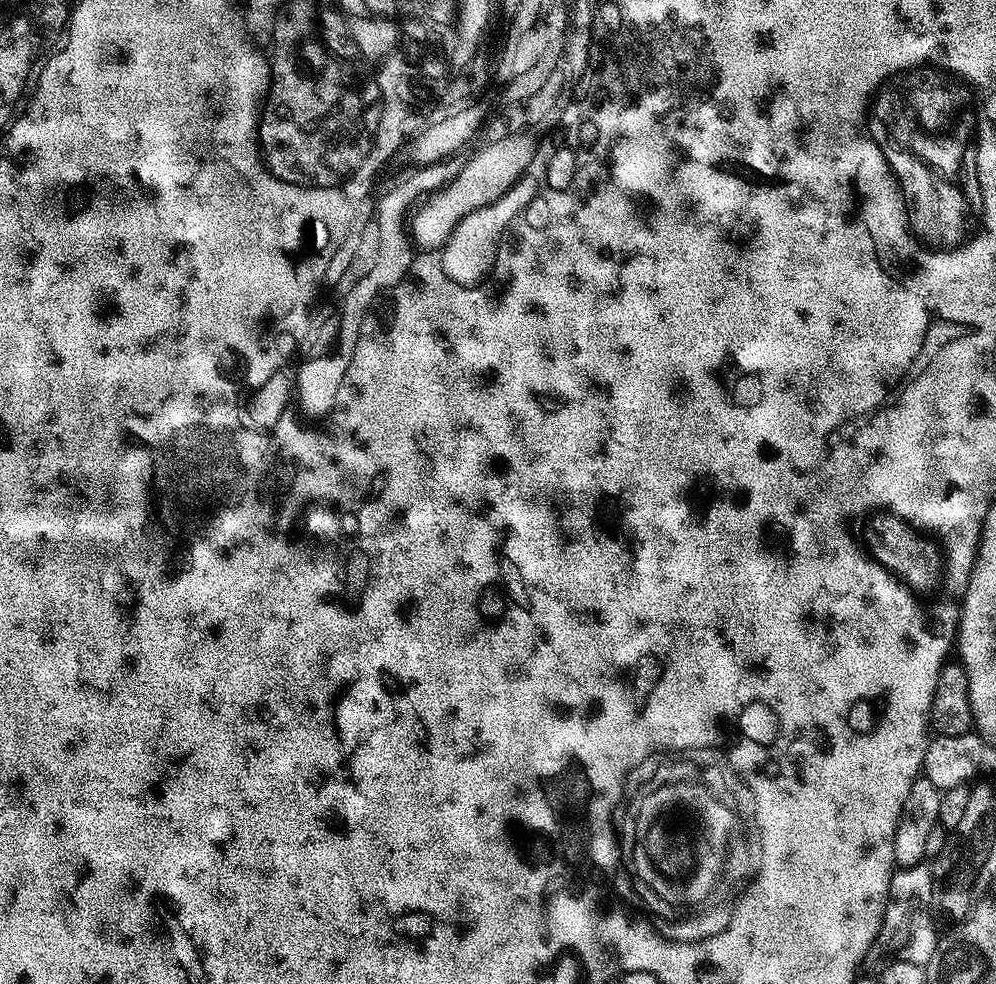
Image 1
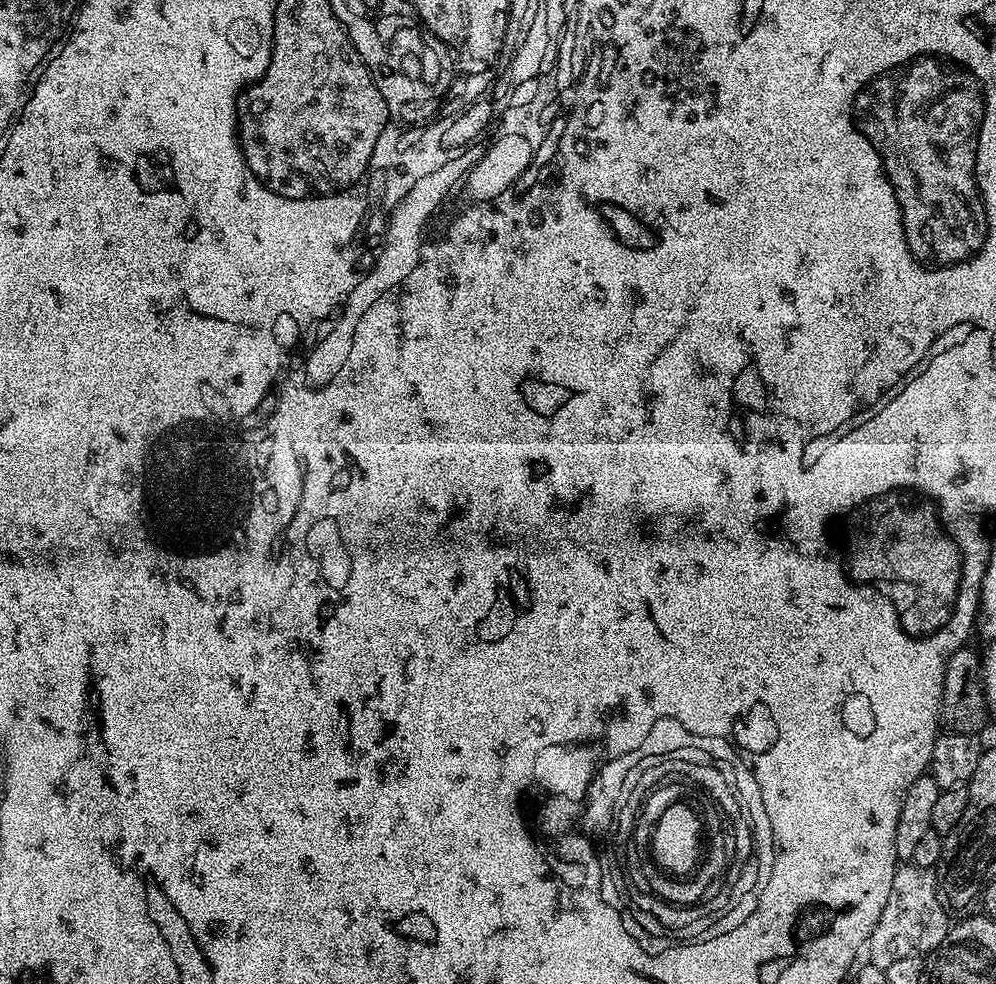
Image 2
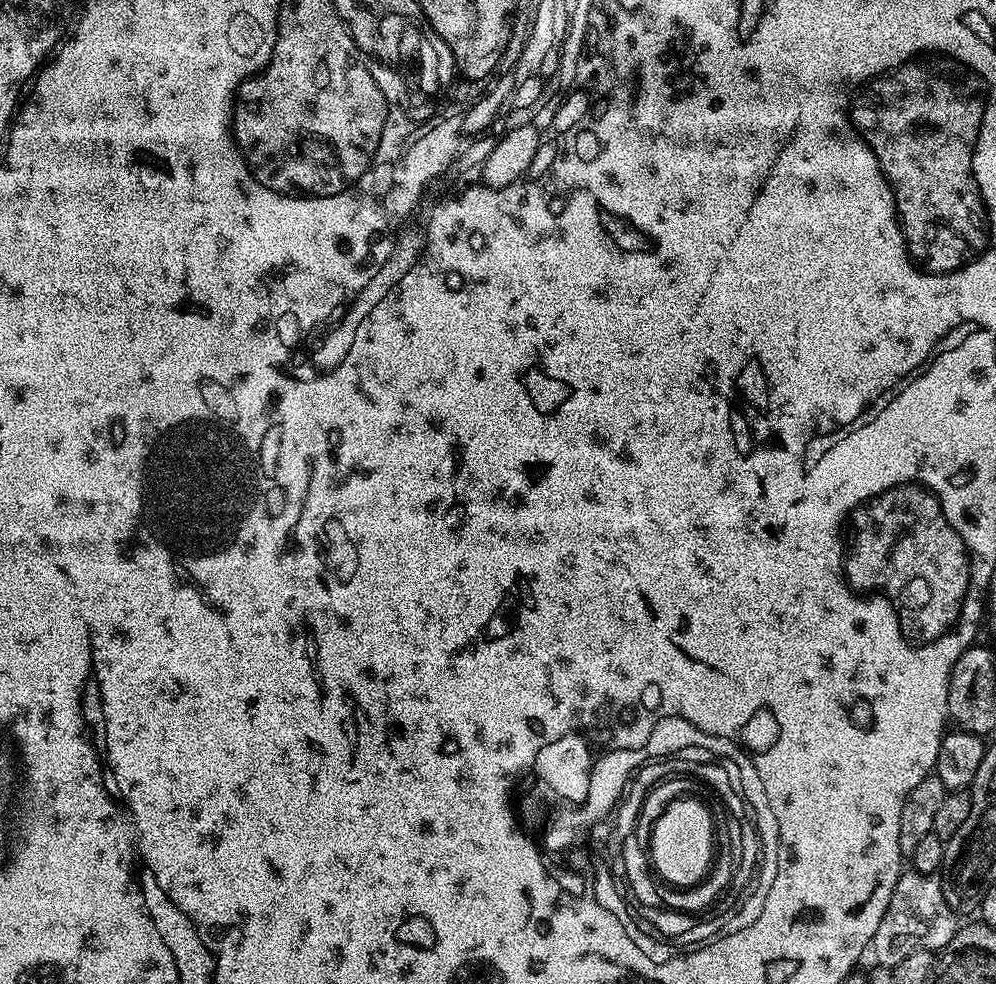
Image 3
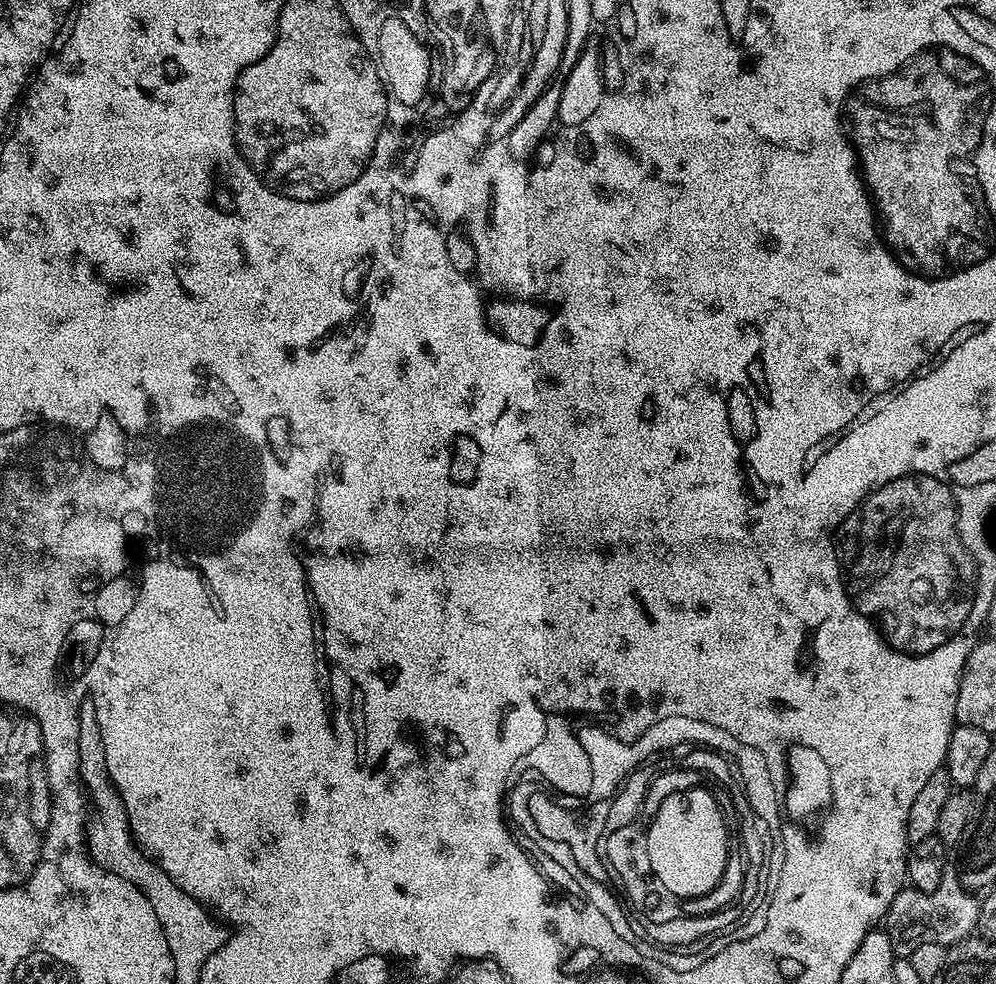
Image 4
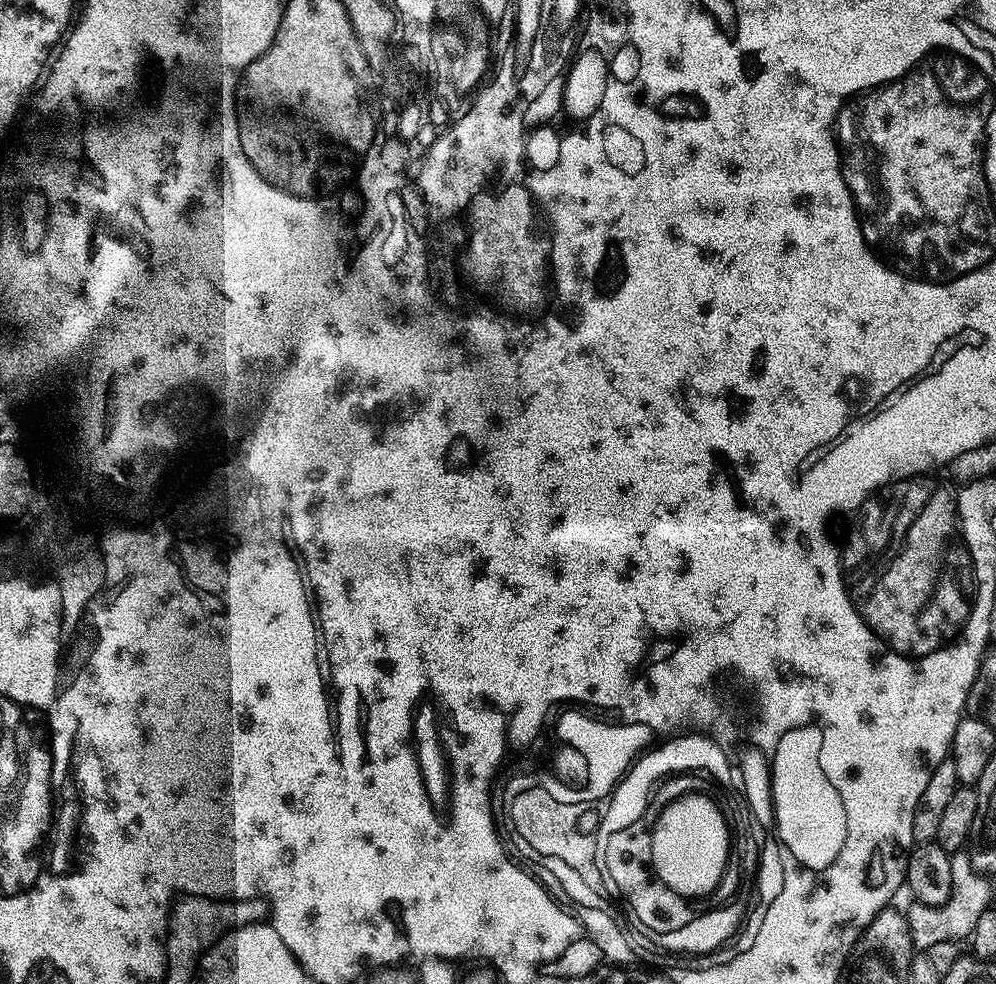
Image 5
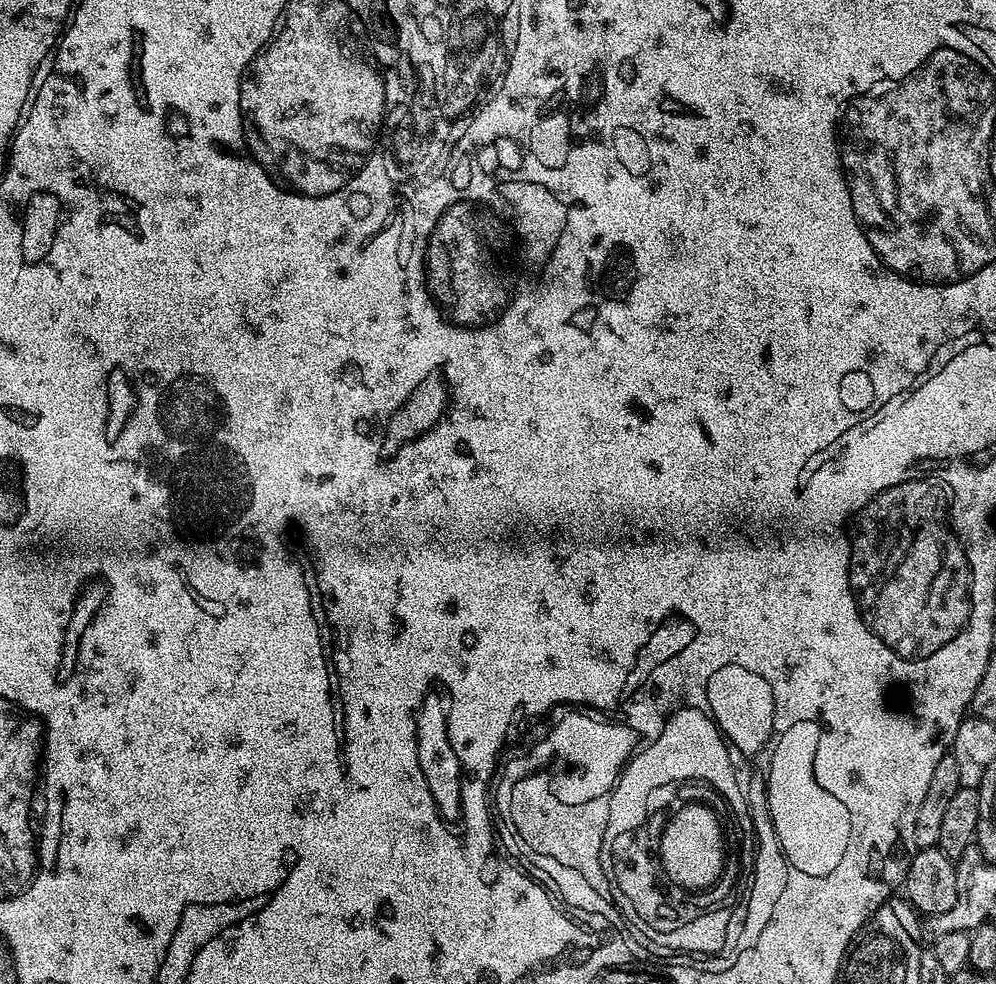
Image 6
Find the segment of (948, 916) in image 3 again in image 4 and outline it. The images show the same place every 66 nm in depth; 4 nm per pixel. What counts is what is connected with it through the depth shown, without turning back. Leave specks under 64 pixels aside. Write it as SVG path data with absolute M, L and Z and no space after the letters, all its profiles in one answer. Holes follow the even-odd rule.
M946 878L942 886L938 886L938 890L933 892L923 892L917 888L905 886L888 907L886 924L889 926L887 927L897 945L915 946L926 942L945 946L954 945L976 931L980 900L972 896L975 895L956 878Z

